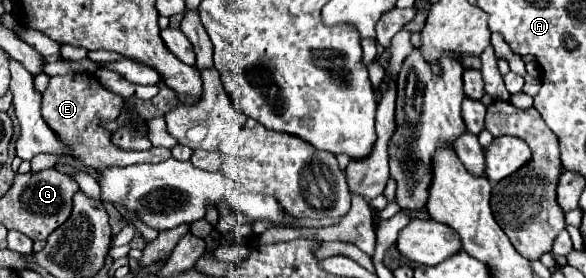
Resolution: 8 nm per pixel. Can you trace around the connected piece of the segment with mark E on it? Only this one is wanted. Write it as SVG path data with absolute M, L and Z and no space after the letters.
M66 74L52 76L42 100L42 118L46 124L68 144L68 154L82 160L86 166L98 170L104 166L128 166L138 162L164 162L172 154L168 148L152 148L146 152L128 152L120 150L110 142L110 134L100 126L100 122L114 120L124 108L124 98L110 92L100 84L94 74Z

